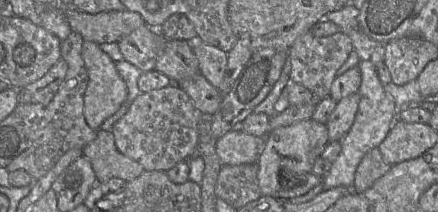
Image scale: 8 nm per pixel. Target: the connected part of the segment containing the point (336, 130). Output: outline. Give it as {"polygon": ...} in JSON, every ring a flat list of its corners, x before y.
{"polygon":[[359,93,344,97,336,103,336,107,326,123,329,141,341,141,351,129,360,103]]}

